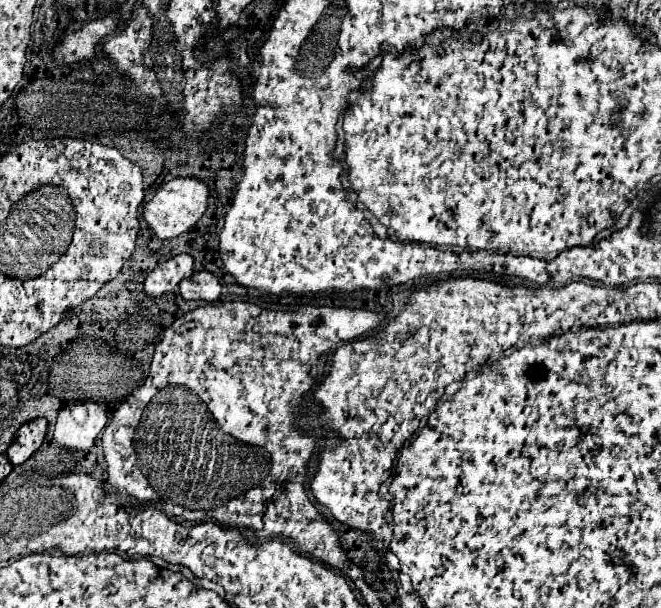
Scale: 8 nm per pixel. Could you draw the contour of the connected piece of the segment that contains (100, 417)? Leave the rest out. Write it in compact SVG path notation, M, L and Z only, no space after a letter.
M97 402L67 404L55 424L55 442L67 450L91 450L107 422L107 412Z

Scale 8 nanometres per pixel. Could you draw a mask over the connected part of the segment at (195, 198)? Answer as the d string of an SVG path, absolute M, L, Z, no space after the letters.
M195 178L169 180L167 184L163 184L157 190L153 200L149 200L145 204L143 218L147 220L147 224L151 226L155 236L159 236L163 240L175 238L175 236L187 232L191 226L195 226L195 222L203 216L203 212L207 208L207 196L209 196L209 188L203 182L195 180Z

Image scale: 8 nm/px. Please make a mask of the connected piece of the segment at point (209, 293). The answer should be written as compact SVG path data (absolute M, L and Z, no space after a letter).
M203 270L195 272L191 278L181 280L179 292L185 300L205 300L205 302L215 302L221 296L221 282L215 274Z

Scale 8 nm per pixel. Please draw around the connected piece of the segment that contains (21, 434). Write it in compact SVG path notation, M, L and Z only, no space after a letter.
M35 418L31 422L27 422L21 430L17 430L15 442L9 446L7 456L11 460L11 464L23 464L41 444L47 432L47 420L45 418Z

